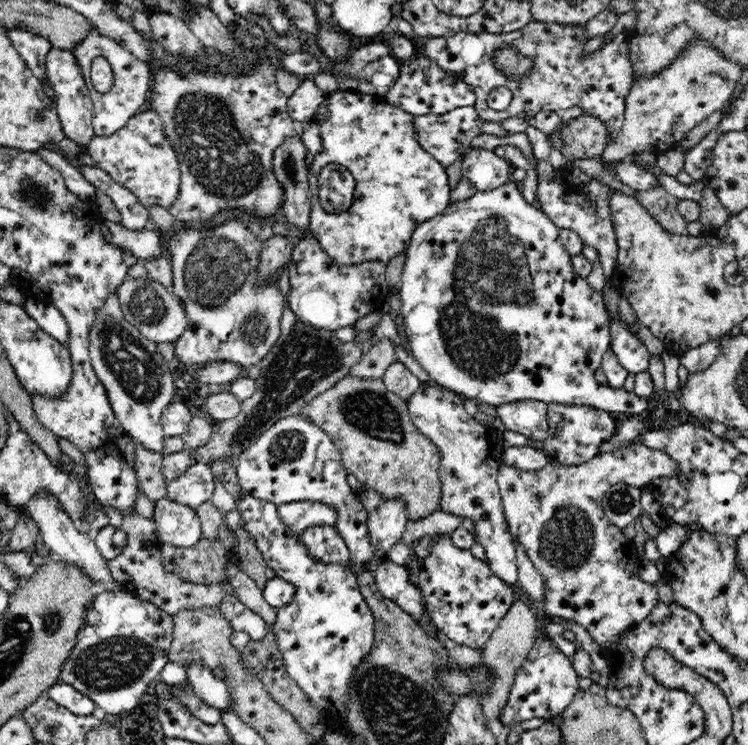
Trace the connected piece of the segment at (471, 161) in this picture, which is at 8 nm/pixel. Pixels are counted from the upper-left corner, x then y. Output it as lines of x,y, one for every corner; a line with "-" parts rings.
470,147
465,152
461,164
463,178
469,180
477,191
492,191
500,188
510,180
511,165
505,157
497,156
494,151
484,150
478,147

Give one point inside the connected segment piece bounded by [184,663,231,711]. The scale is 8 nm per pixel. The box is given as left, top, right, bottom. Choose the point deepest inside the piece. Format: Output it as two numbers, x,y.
212,691

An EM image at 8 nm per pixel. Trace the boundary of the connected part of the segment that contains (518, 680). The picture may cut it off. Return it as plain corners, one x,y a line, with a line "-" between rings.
538,633
534,648
530,650
522,666
516,671
514,684
507,703
499,714
498,727
504,724
526,722
532,718
551,719
562,714
579,689
579,677
572,661
562,653
546,633

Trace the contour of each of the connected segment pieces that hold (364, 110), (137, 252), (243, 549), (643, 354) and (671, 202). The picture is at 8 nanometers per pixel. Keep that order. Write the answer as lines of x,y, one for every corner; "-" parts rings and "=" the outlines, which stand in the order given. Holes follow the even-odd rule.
357,90
336,91
327,94
313,116
320,127
320,152
309,164
311,213
309,230
314,240
326,251
326,255
340,265
358,264
371,260
388,264
398,253
407,250
414,229
425,220
440,214
451,203
446,167
442,166
418,142
414,131
414,116
396,108
381,95
369,95
-
326,164
341,164
352,173
356,181
352,205
344,211
328,214
319,204
319,172
=
104,221
102,224
102,237
112,243
112,247
122,252
130,251
141,262
160,256
162,246
159,235
160,233
154,230
128,230
121,223
112,221
=
243,522
236,531
236,539
238,539
238,566
246,573
256,585
262,589
266,586
268,578
265,575
267,564
263,559
262,553
256,547
256,543
252,541
252,537
243,527
=
620,318
619,321
610,320
610,348
629,373
646,372
651,355
637,334
632,333
628,327
620,323
=
664,188
637,191
635,198
646,210
672,234
686,236
687,220
678,212
677,202

